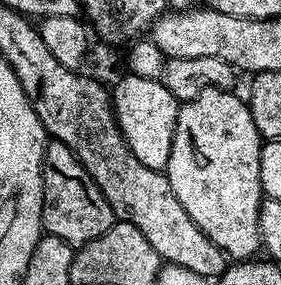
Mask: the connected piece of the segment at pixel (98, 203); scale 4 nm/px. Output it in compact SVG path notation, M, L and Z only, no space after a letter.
M47 141L42 165L42 228L45 233L60 236L72 247L80 247L104 236L115 224L114 213L104 200L100 188L64 144Z

